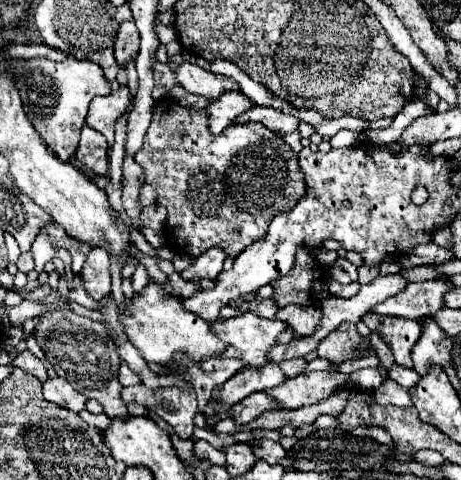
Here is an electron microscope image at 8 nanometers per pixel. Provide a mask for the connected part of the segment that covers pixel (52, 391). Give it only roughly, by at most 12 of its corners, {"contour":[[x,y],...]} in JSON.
{"contour":[[64,378],[44,382],[44,398],[82,412],[86,398]]}

